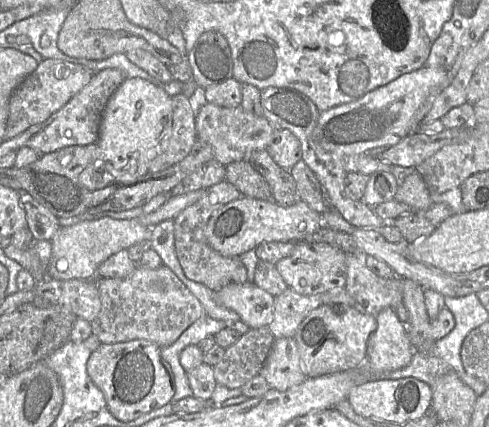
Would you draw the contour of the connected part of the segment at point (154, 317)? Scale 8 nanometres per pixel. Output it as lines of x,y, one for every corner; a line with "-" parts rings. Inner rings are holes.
137,266
126,278
96,277
101,300
101,309
97,318
91,322
92,334
96,335
101,344
115,344
137,339
149,340
160,347
173,344
181,334
196,320
205,315
201,302
190,292
184,283
167,266
157,269
145,269

